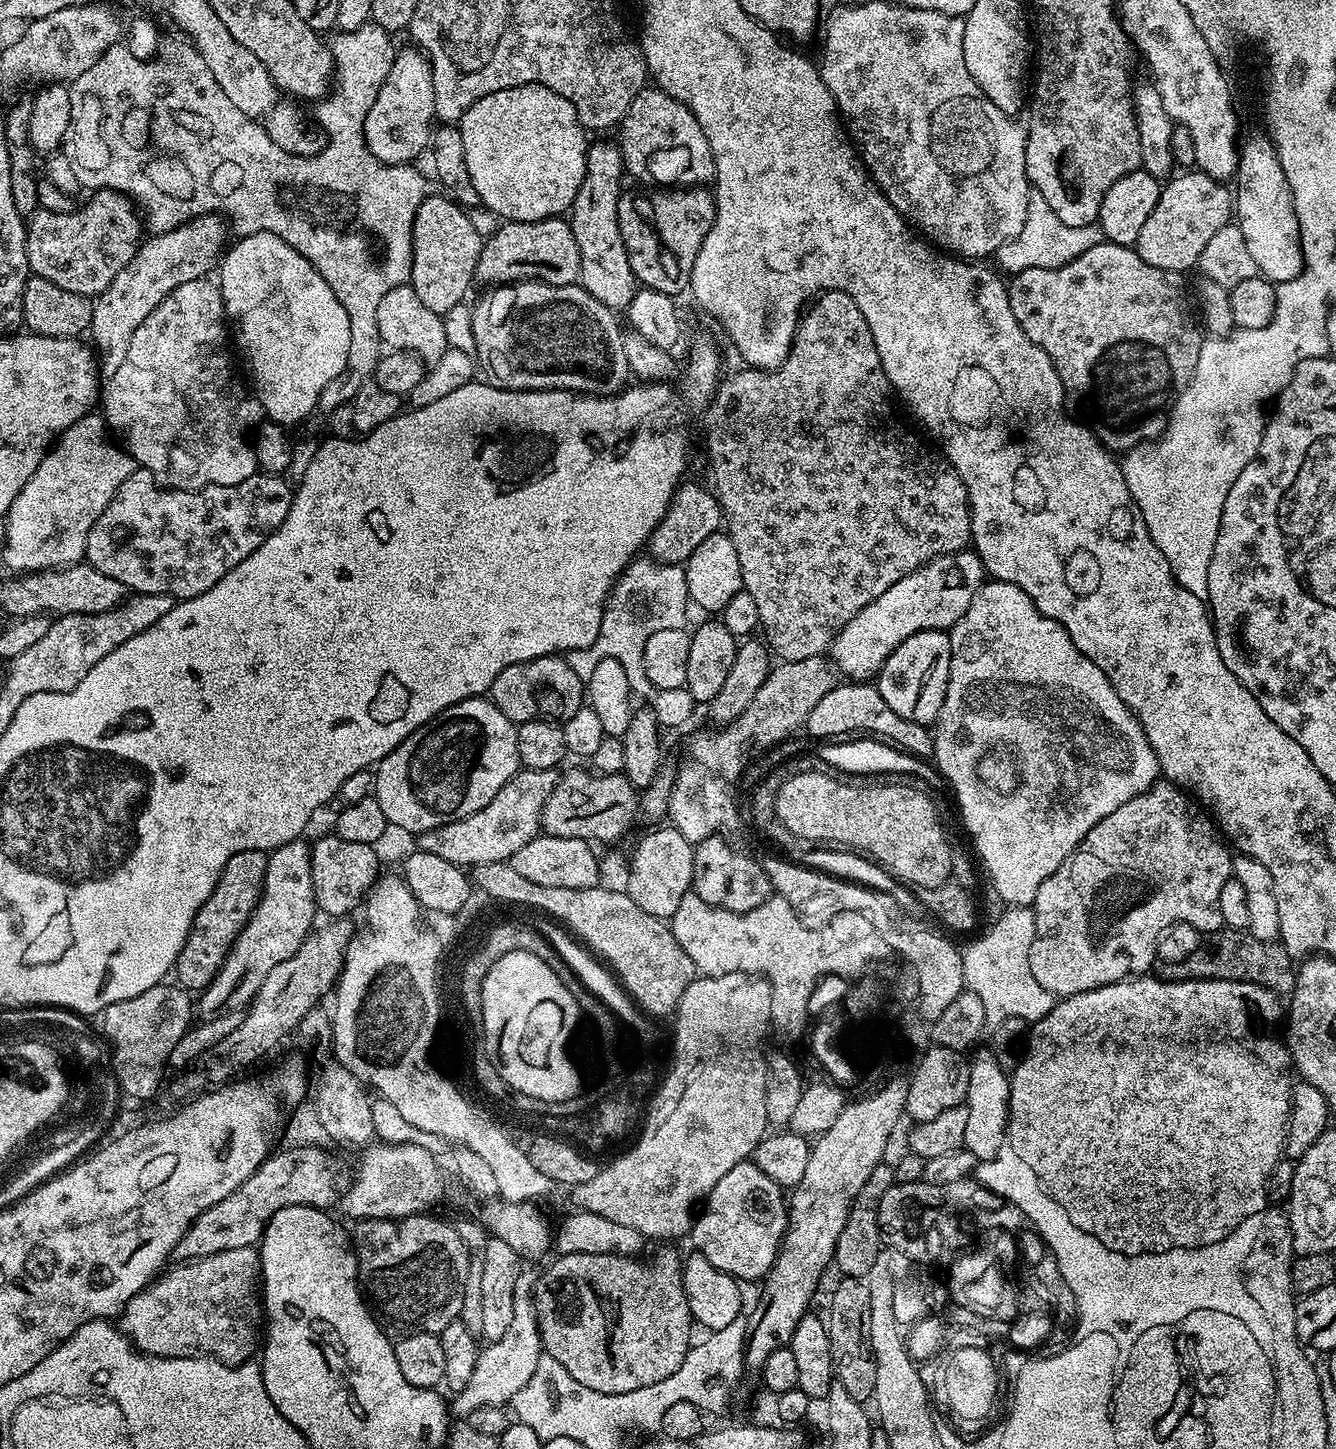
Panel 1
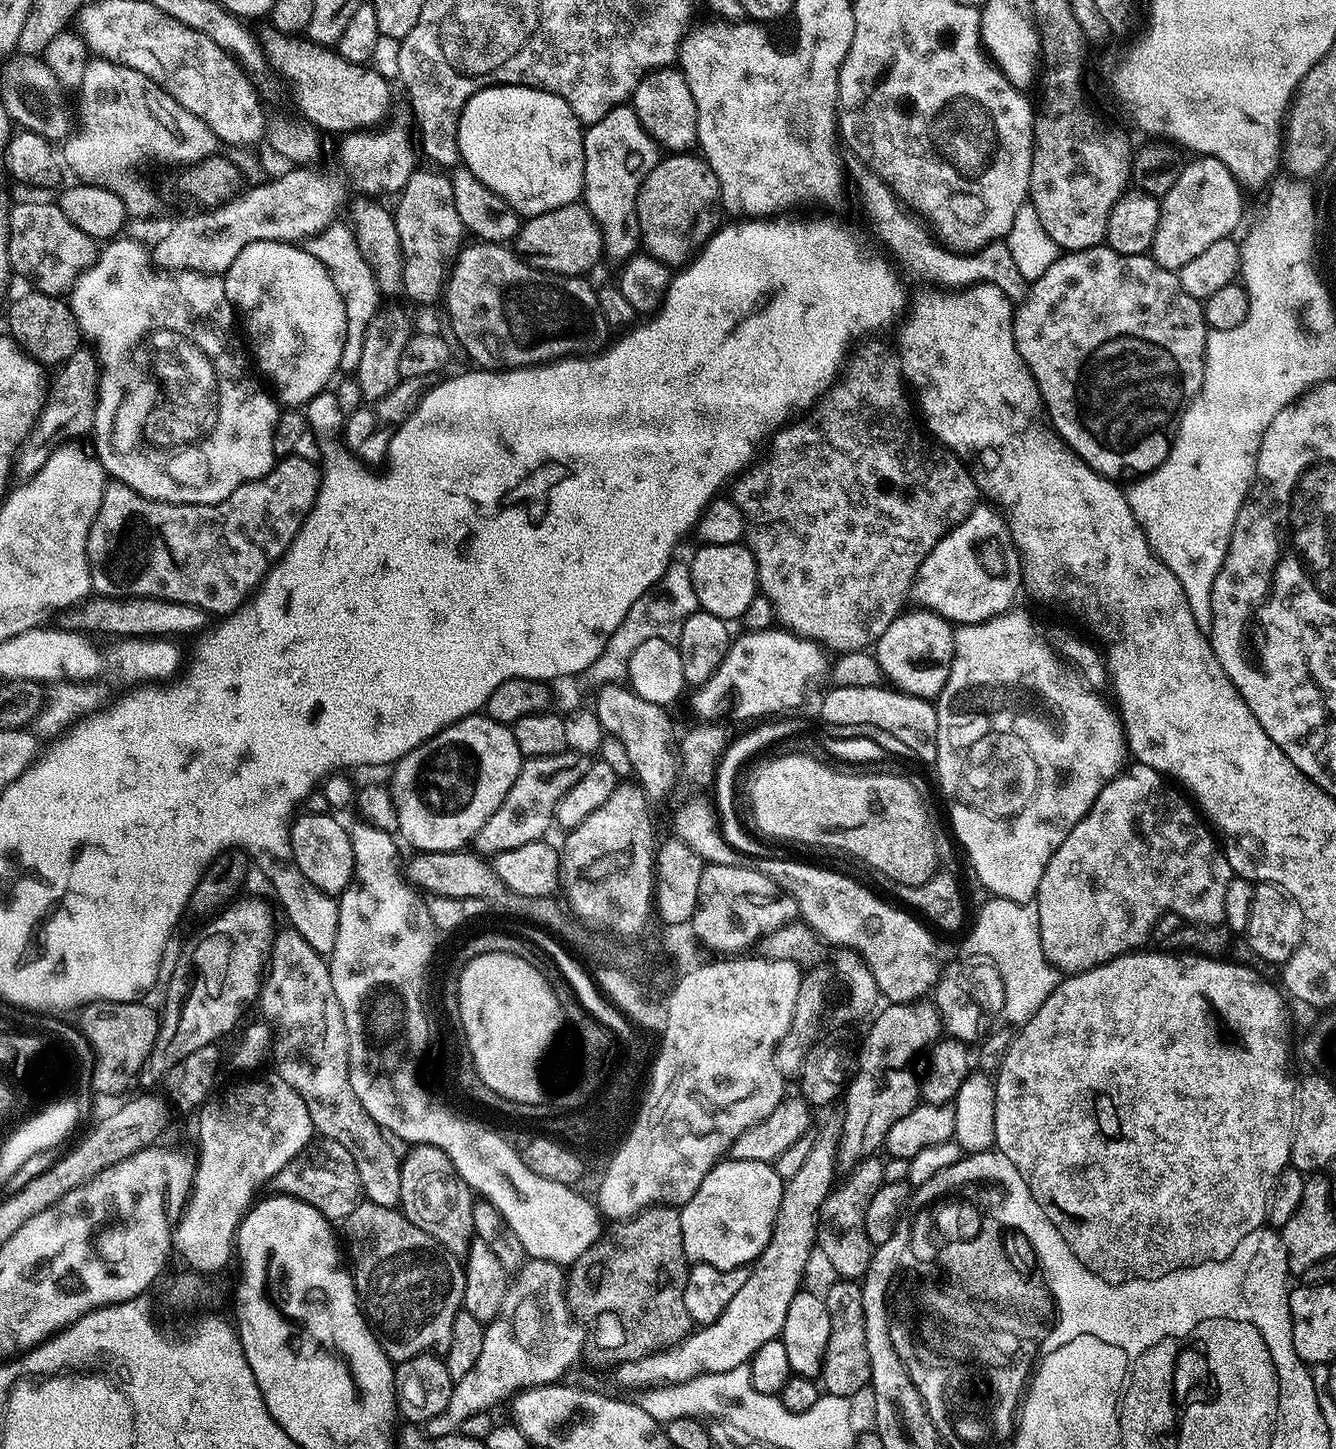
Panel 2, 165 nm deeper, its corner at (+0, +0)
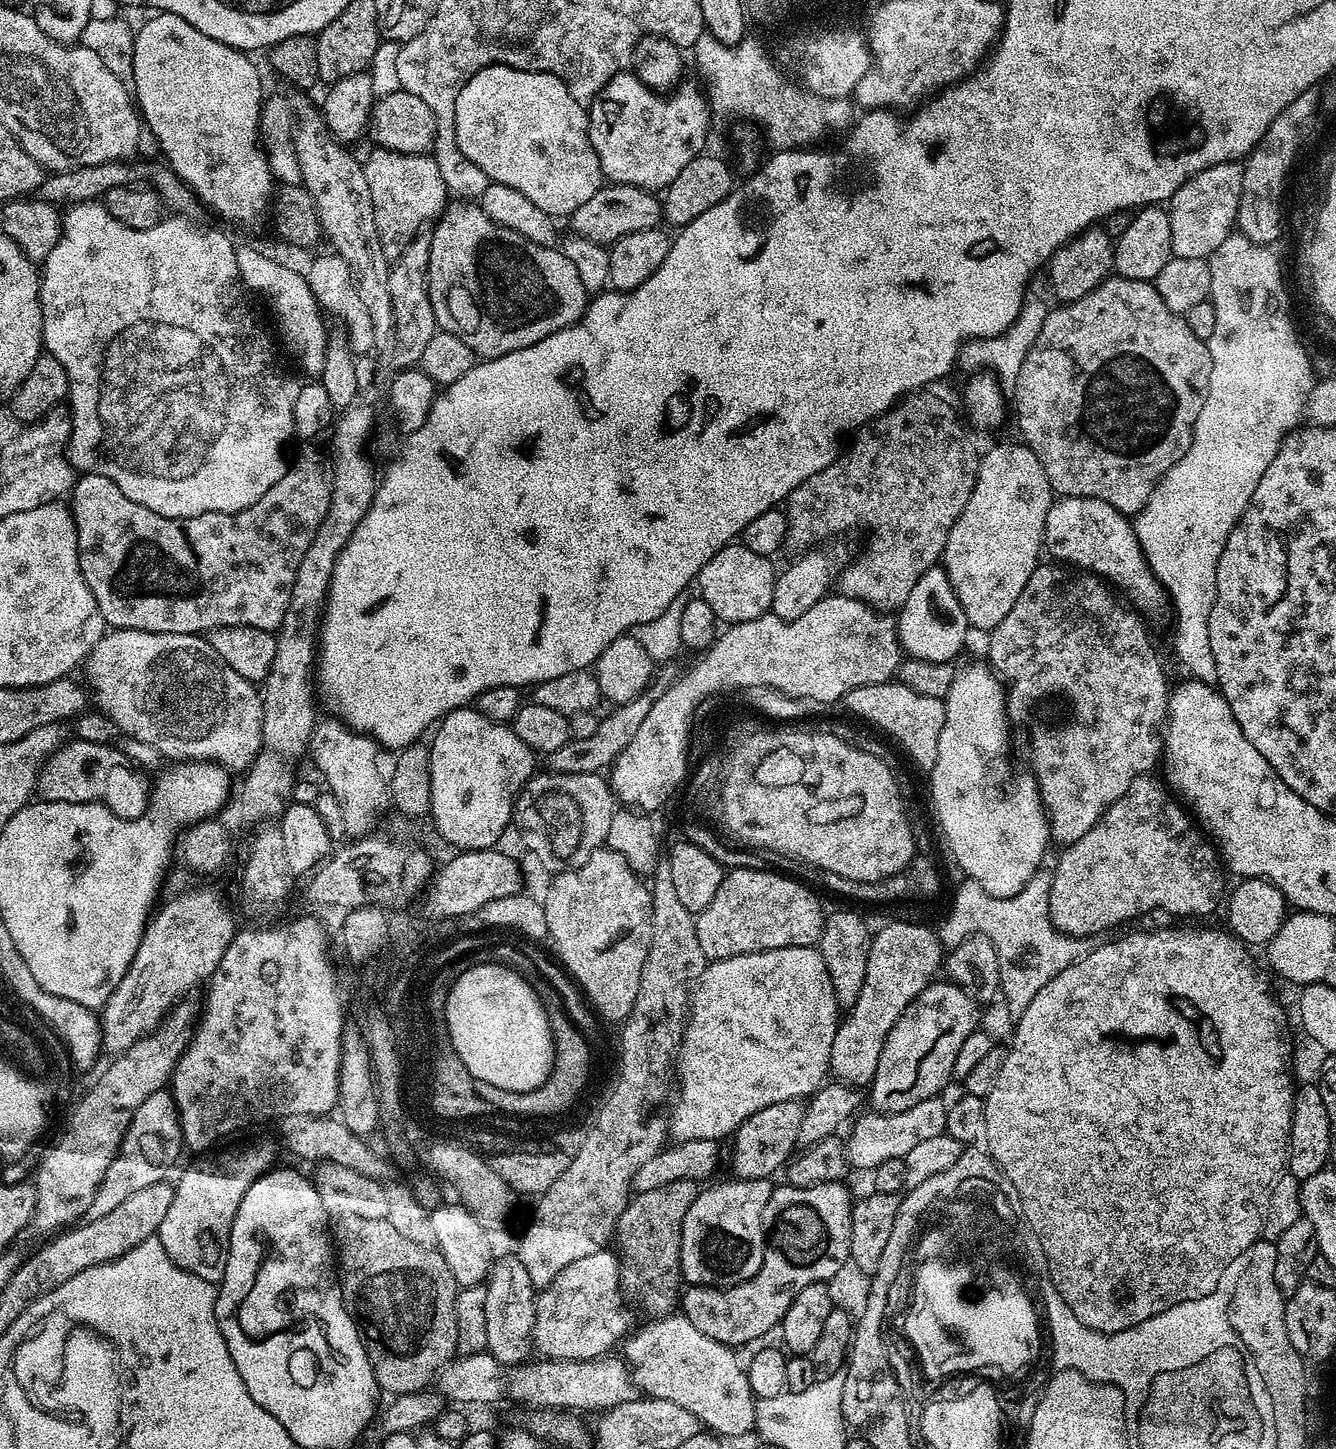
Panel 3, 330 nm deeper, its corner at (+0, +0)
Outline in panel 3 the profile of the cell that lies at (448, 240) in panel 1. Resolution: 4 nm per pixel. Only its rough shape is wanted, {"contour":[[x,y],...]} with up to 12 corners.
{"contour":[[435,157],[363,161],[379,244],[395,262],[450,193]]}

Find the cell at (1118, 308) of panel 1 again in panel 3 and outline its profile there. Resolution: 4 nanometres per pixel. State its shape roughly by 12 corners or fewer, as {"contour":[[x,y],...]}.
{"contour":[[1155,283],[1049,311],[1016,424],[1057,497],[1135,517],[1212,373]]}

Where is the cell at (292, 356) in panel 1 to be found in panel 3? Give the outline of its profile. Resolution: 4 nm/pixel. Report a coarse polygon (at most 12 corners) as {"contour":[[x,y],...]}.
{"contour":[[237,247],[245,289],[264,296],[284,348],[320,378],[329,329],[307,279]]}

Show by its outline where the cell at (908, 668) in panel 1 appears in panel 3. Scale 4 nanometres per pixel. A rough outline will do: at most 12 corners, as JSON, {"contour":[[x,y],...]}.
{"contour":[[926,570],[898,612],[913,660],[952,662],[970,625],[948,573]]}

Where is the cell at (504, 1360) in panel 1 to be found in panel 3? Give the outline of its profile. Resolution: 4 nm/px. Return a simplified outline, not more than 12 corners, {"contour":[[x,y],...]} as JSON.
{"contour":[[603,1250],[536,1296],[549,1360],[607,1356],[629,1335],[622,1266]]}

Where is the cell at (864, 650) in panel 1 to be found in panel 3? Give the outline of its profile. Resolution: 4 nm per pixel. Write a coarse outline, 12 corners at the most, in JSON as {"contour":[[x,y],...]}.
{"contour":[[1027,444],[981,455],[942,567],[973,629],[1041,563],[1053,499]]}

